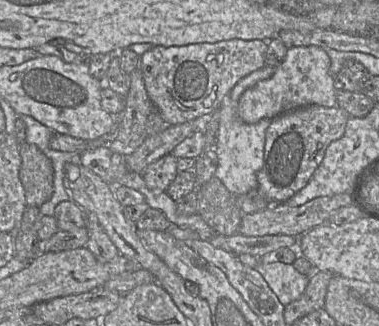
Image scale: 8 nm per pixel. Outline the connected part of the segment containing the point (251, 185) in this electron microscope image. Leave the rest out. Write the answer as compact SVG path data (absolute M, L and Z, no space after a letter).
M264 66L242 78L224 97L219 110L219 126L215 142L218 165L215 176L223 183L227 190L237 197L247 194L259 194L257 173L264 165L264 149L266 130L272 119L264 118L254 124L241 121L237 114L238 101L245 90L257 82L270 78L275 68Z

